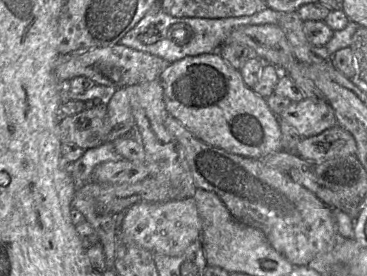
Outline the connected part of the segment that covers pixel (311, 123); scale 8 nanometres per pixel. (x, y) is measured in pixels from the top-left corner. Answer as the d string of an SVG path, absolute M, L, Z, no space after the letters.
M311 99L292 102L279 117L290 124L302 138L318 135L337 125L333 108Z

